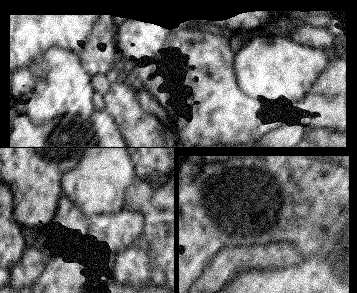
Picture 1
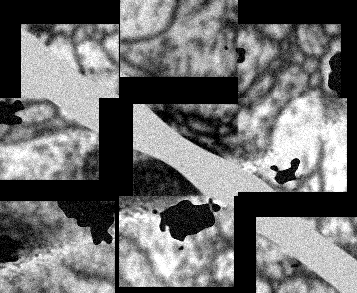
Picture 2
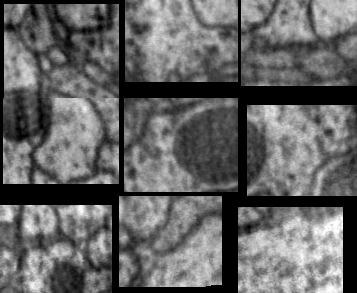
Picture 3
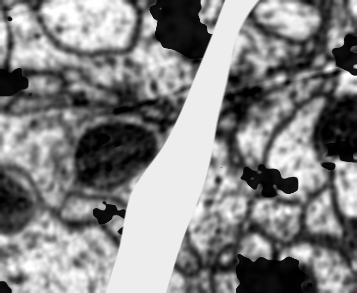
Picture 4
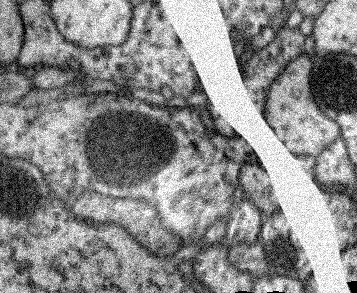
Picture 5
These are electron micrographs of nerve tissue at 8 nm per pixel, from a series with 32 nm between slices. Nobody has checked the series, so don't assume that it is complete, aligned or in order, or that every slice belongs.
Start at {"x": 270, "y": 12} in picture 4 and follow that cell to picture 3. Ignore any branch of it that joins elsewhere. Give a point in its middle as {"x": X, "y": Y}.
{"x": 85, "y": 9}

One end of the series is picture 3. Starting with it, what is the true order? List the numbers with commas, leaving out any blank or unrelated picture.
3, 5, 4, 2, 1

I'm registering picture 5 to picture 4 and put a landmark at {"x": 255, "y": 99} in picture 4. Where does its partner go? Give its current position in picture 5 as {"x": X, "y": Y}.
{"x": 250, "y": 54}

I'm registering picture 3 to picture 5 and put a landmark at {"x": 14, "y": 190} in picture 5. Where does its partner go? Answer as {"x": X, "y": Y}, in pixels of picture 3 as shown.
{"x": 345, "y": 189}

